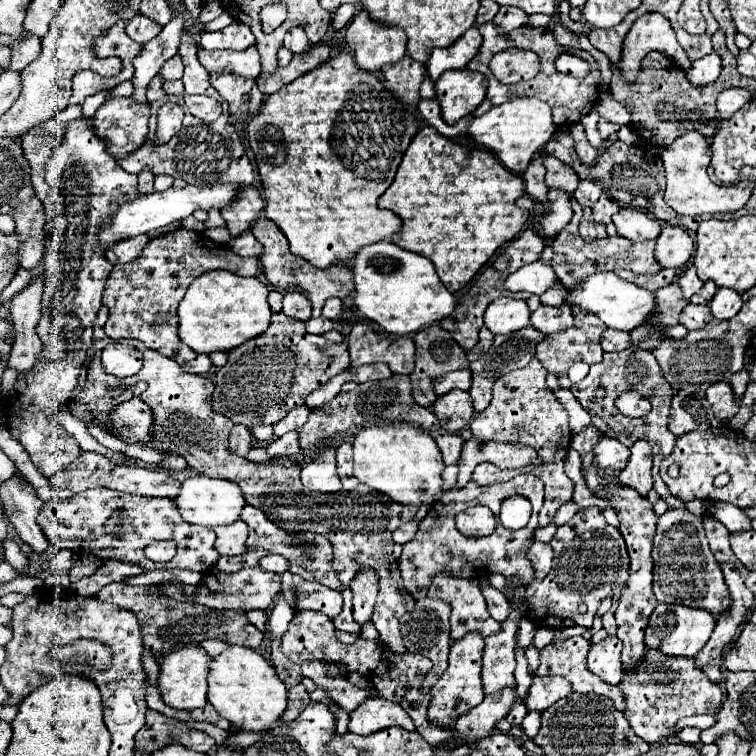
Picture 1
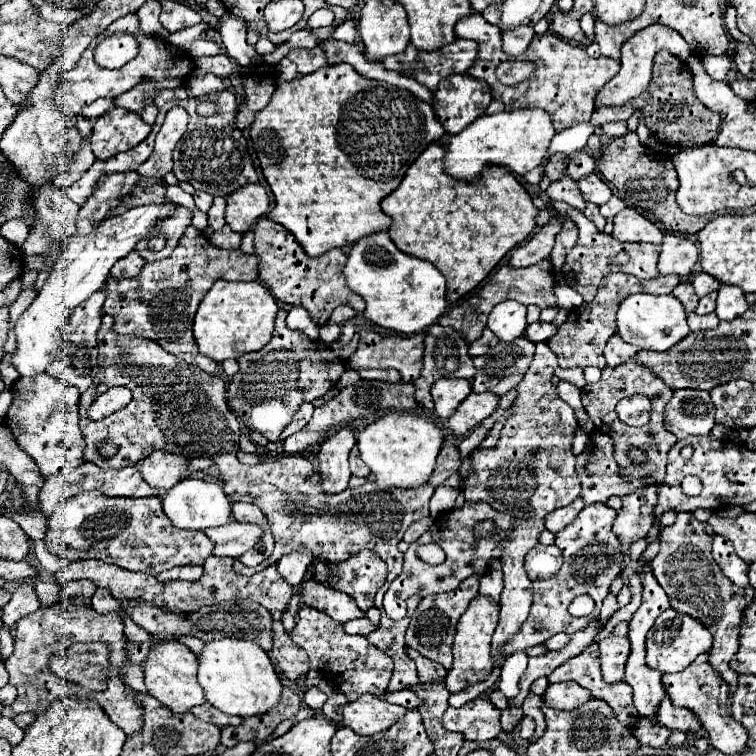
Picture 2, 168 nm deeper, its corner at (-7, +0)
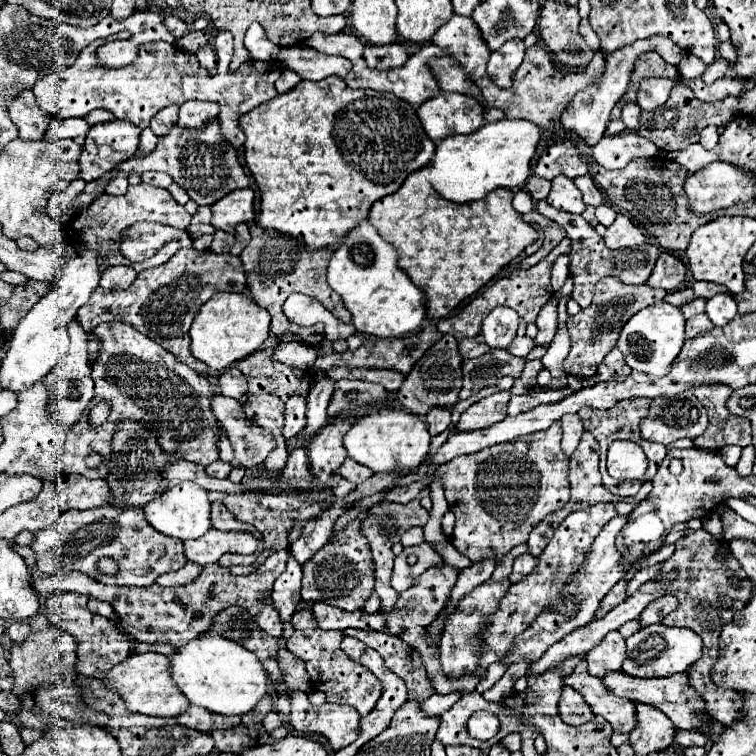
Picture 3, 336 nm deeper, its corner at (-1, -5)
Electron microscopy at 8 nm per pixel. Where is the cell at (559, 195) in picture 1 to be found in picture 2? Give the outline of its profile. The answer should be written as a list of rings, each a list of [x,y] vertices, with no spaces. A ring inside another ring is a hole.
[[[562,178],[562,180],[558,180],[558,182],[552,182],[550,184],[550,188],[546,190],[546,194],[548,194],[548,198],[556,198],[556,200],[562,200],[562,202],[566,202],[566,204],[570,204],[572,208],[576,208],[576,210],[584,210],[584,206],[586,206],[586,202],[584,202],[584,198],[580,196],[580,190],[578,190],[578,184],[572,180],[572,178]]]

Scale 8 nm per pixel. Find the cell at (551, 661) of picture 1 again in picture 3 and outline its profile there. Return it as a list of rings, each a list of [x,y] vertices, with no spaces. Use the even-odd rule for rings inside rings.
[[[582,661],[574,673],[564,679],[564,685],[576,689],[592,707],[592,713],[602,715],[616,733],[630,733],[636,727],[636,705],[616,697],[598,677],[588,675],[586,661]]]

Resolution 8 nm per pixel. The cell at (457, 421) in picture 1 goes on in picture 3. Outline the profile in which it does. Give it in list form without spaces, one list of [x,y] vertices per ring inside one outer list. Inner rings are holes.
[[[498,391],[494,395],[488,395],[480,399],[478,403],[470,405],[456,425],[458,431],[476,431],[490,427],[506,417],[506,407],[510,401],[510,391]]]

